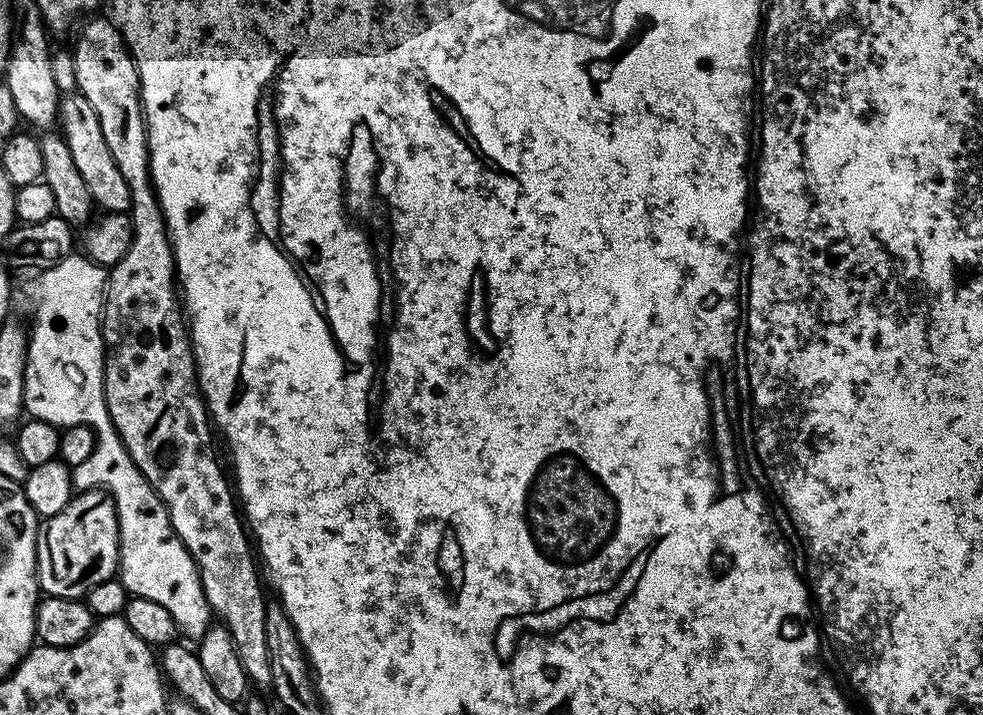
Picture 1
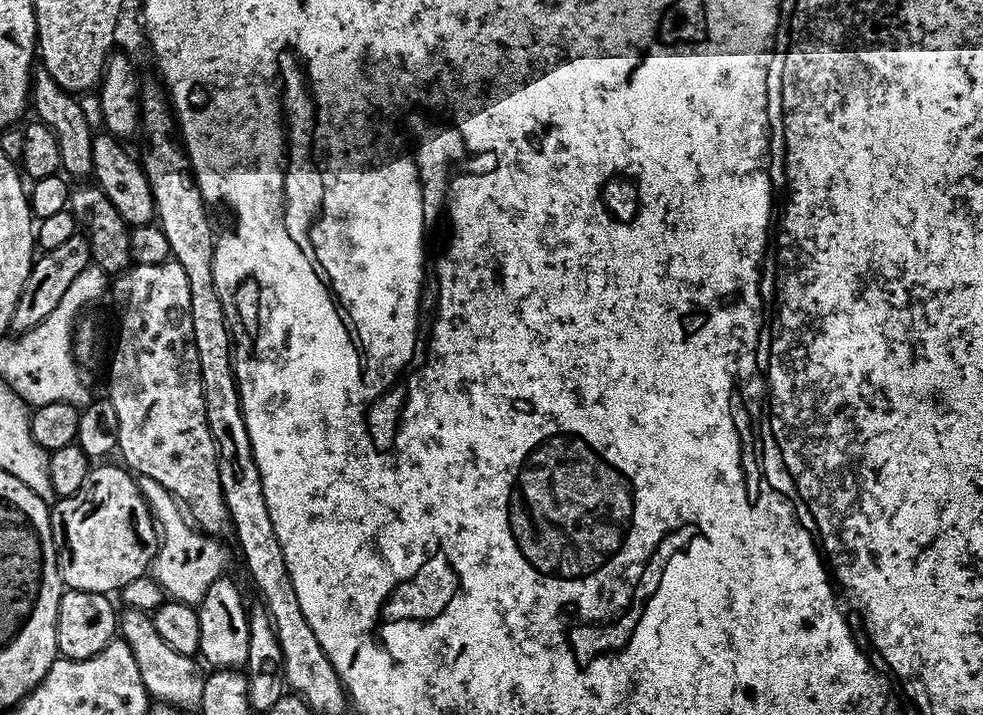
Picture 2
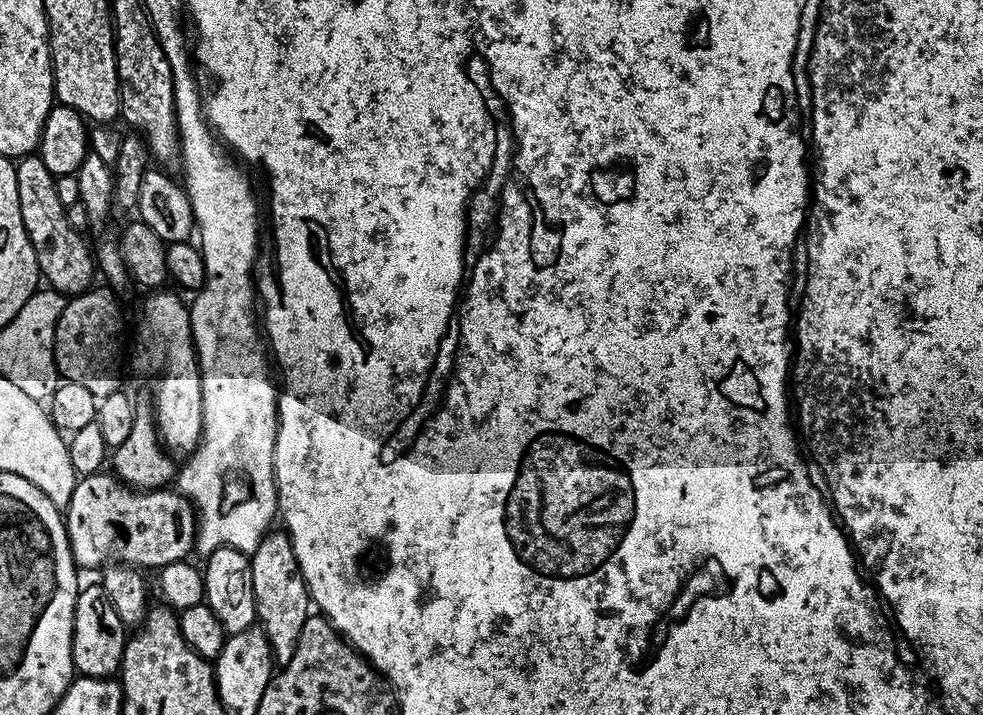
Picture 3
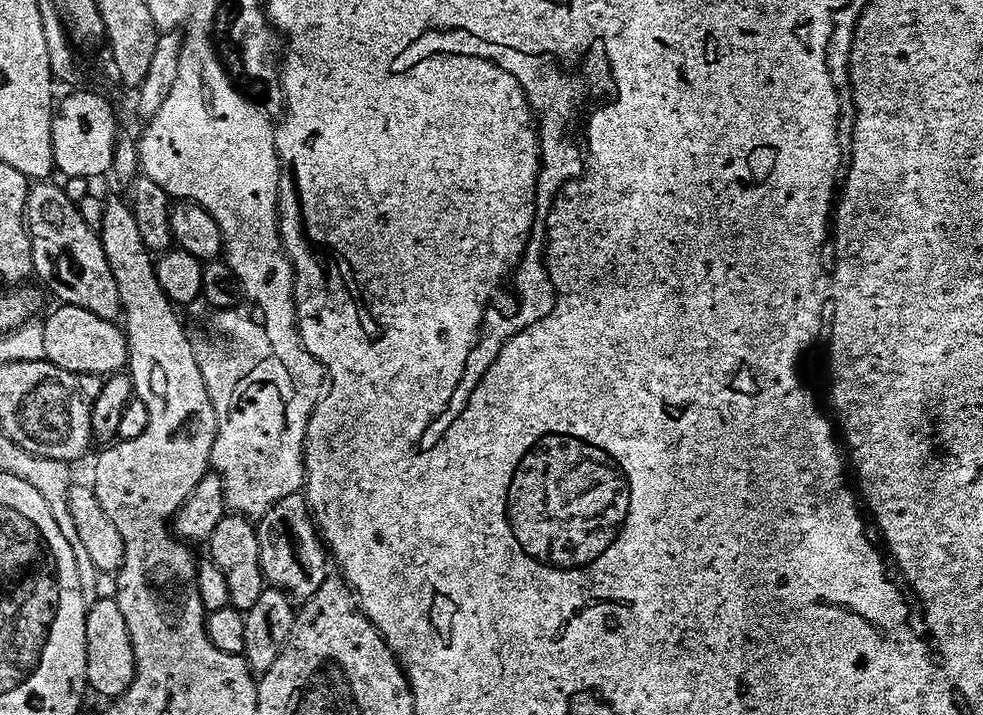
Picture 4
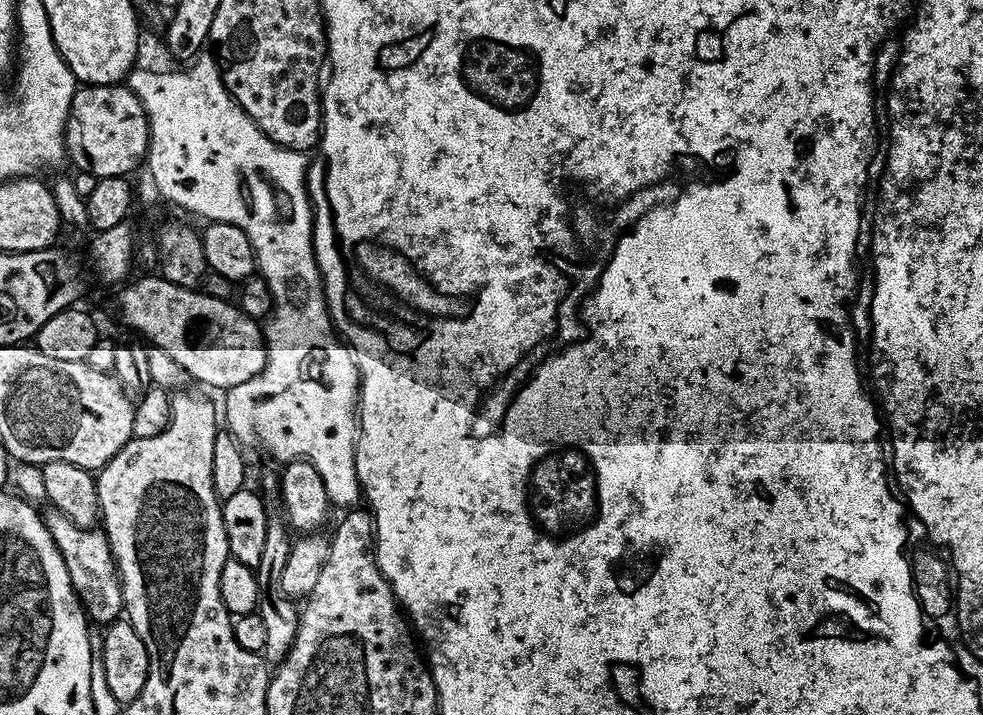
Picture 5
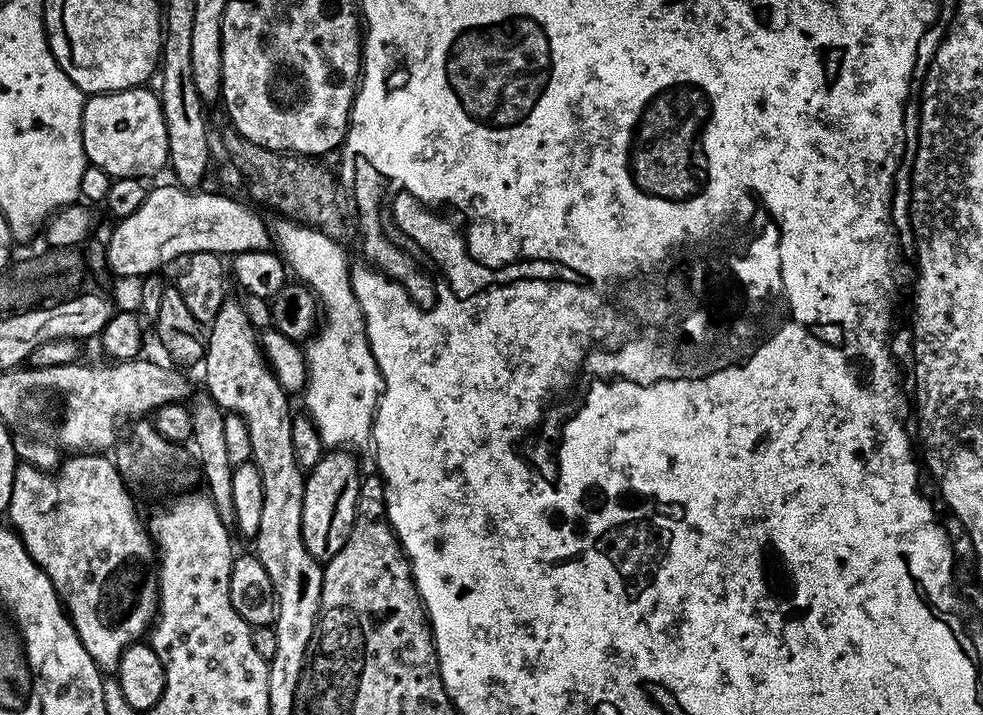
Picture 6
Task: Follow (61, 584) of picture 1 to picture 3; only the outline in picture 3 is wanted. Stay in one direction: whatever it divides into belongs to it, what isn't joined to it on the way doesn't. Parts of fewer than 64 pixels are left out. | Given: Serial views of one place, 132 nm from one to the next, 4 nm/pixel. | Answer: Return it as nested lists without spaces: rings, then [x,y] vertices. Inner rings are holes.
[[[99,470],[81,477],[64,509],[65,528],[72,560],[79,569],[106,565],[130,565],[132,567],[159,570],[172,562],[185,560],[195,549],[198,513],[188,497],[172,488],[137,490],[125,484],[113,473]]]

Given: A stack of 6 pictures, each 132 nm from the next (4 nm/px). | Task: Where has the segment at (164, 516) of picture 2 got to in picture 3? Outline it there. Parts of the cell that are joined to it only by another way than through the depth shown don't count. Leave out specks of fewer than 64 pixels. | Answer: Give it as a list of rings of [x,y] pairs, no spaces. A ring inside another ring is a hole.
[[[180,70],[173,71],[172,81],[174,82],[174,102],[176,103],[176,129],[180,131],[180,168],[184,172],[182,187],[188,194],[188,201],[192,203],[192,218],[195,227],[200,232],[200,242],[198,249],[205,266],[204,287],[197,291],[190,300],[190,311],[192,313],[192,342],[196,345],[196,358],[200,362],[200,381],[202,382],[202,414],[204,415],[204,434],[200,437],[200,443],[195,452],[187,457],[188,464],[181,463],[174,477],[174,484],[178,491],[188,497],[195,505],[198,513],[198,527],[196,530],[195,551],[207,554],[219,548],[233,548],[239,552],[252,553],[262,542],[265,532],[273,527],[272,516],[277,515],[278,505],[276,503],[276,471],[274,470],[274,446],[276,445],[276,402],[278,399],[278,384],[272,381],[272,372],[268,369],[270,356],[266,351],[265,341],[262,339],[261,329],[258,327],[258,320],[252,317],[252,296],[254,300],[254,276],[252,280],[252,263],[256,260],[256,239],[260,236],[260,212],[256,209],[256,196],[252,193],[252,184],[244,177],[244,172],[239,168],[231,155],[224,156],[225,149],[221,141],[217,139],[207,120],[204,119],[204,106],[202,103],[201,89],[196,89],[196,80],[184,76]]]

